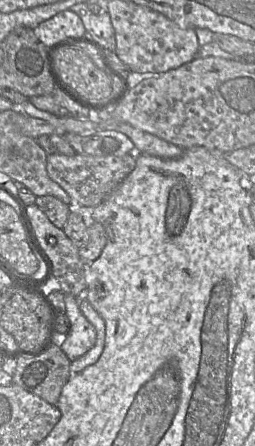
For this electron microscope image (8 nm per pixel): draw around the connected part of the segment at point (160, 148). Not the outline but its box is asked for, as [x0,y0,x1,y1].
[101,119,184,159]

